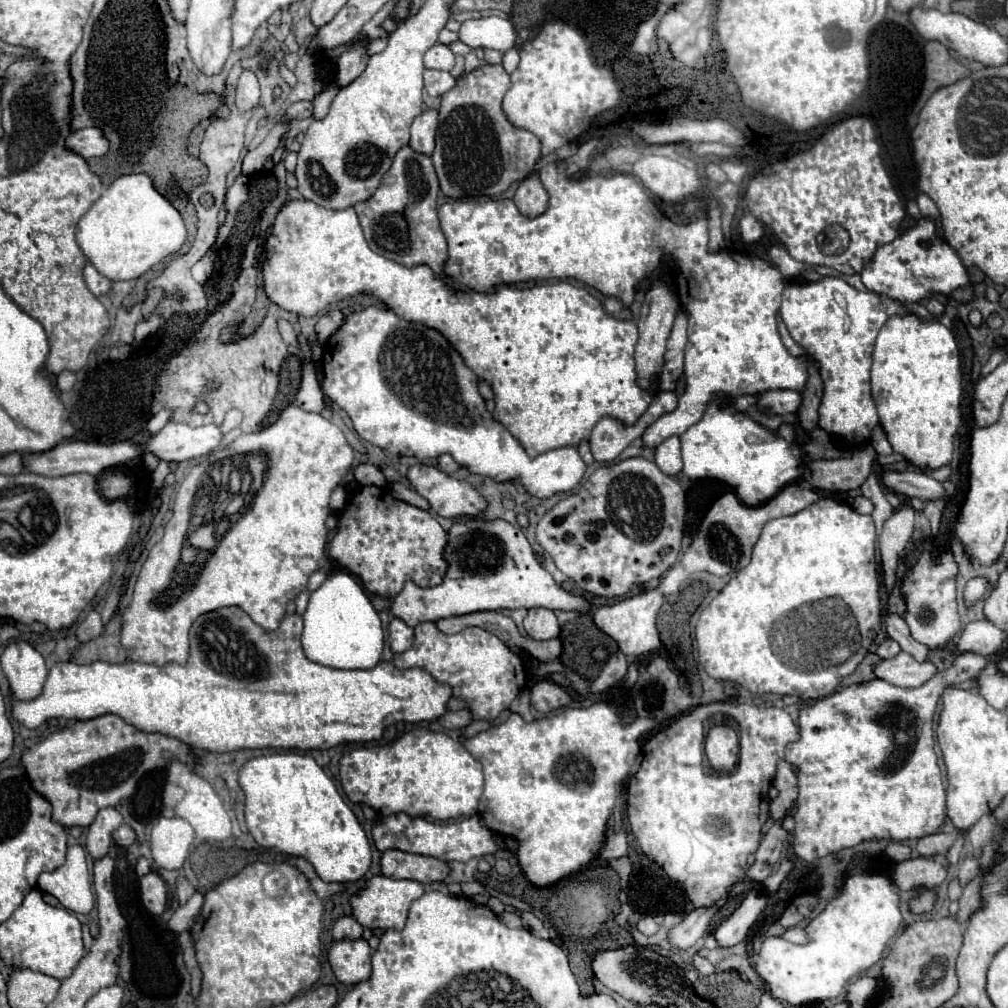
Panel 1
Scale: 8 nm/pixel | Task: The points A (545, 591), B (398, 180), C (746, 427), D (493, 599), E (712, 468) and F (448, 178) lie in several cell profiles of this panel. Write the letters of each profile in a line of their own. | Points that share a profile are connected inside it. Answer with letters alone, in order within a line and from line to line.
A D
B
C E
F

